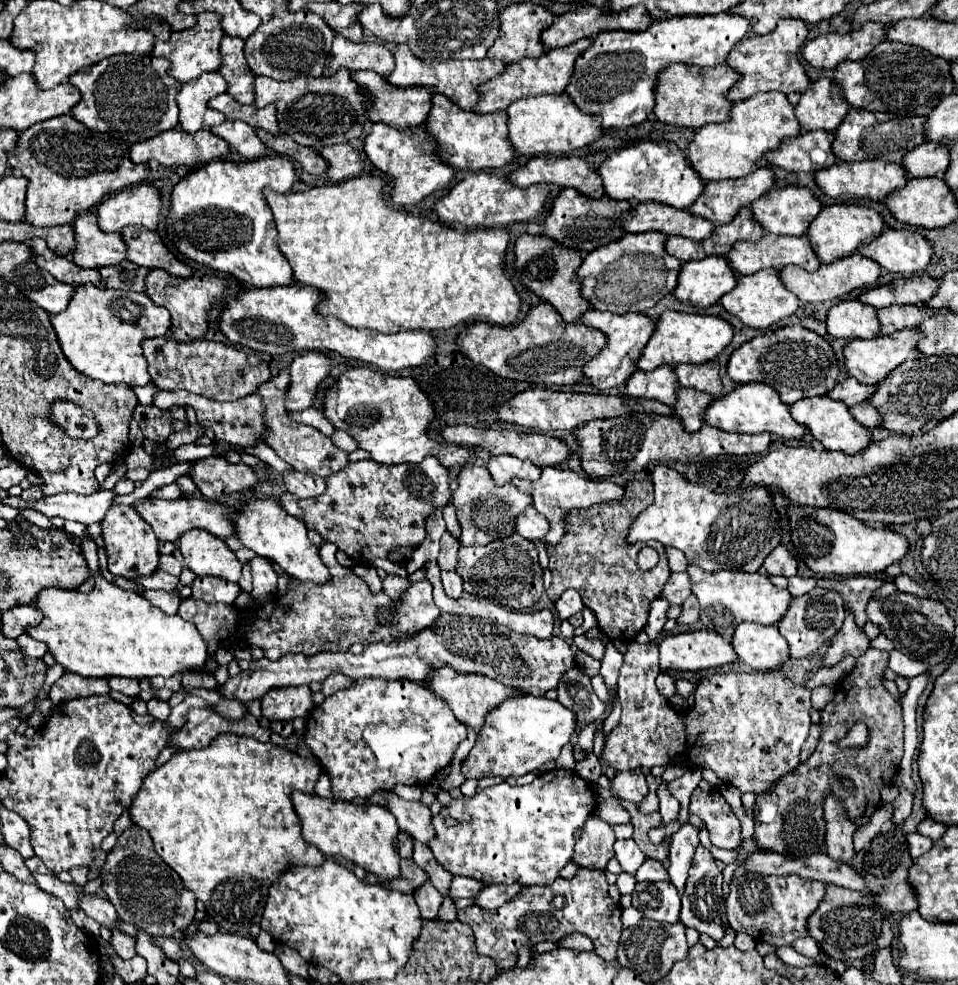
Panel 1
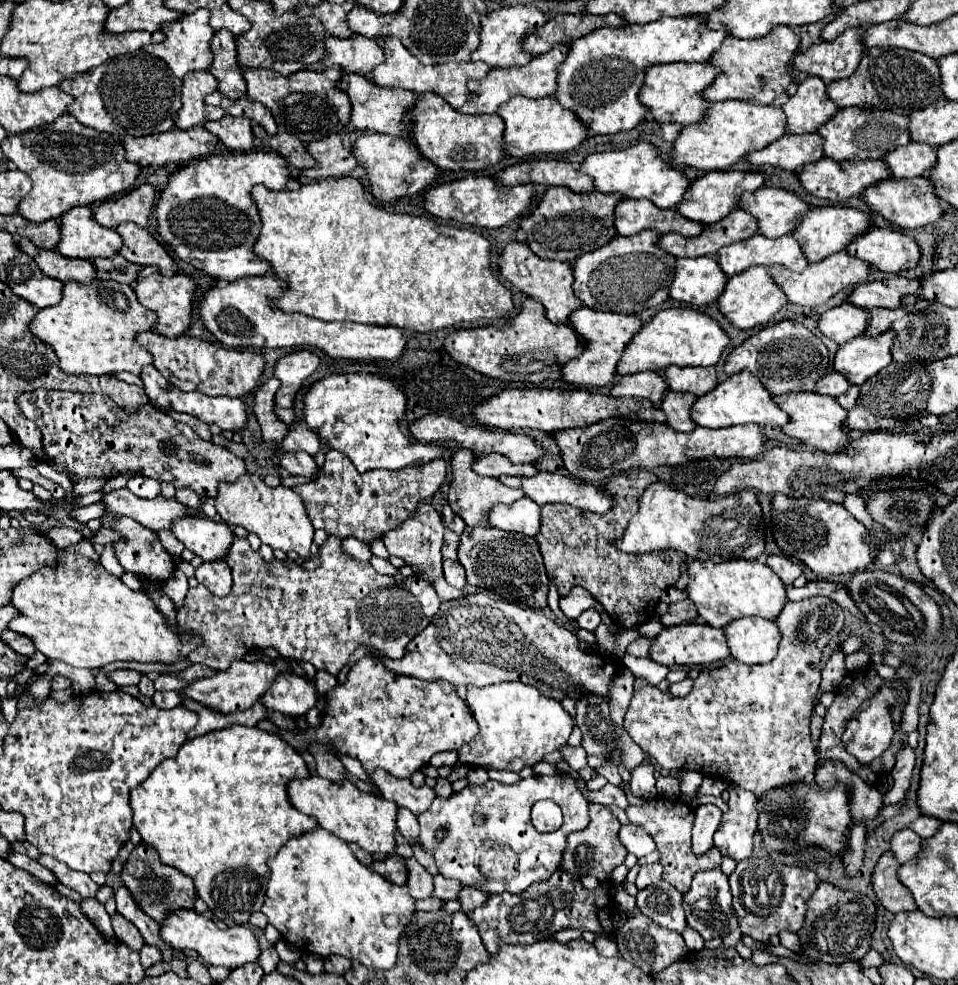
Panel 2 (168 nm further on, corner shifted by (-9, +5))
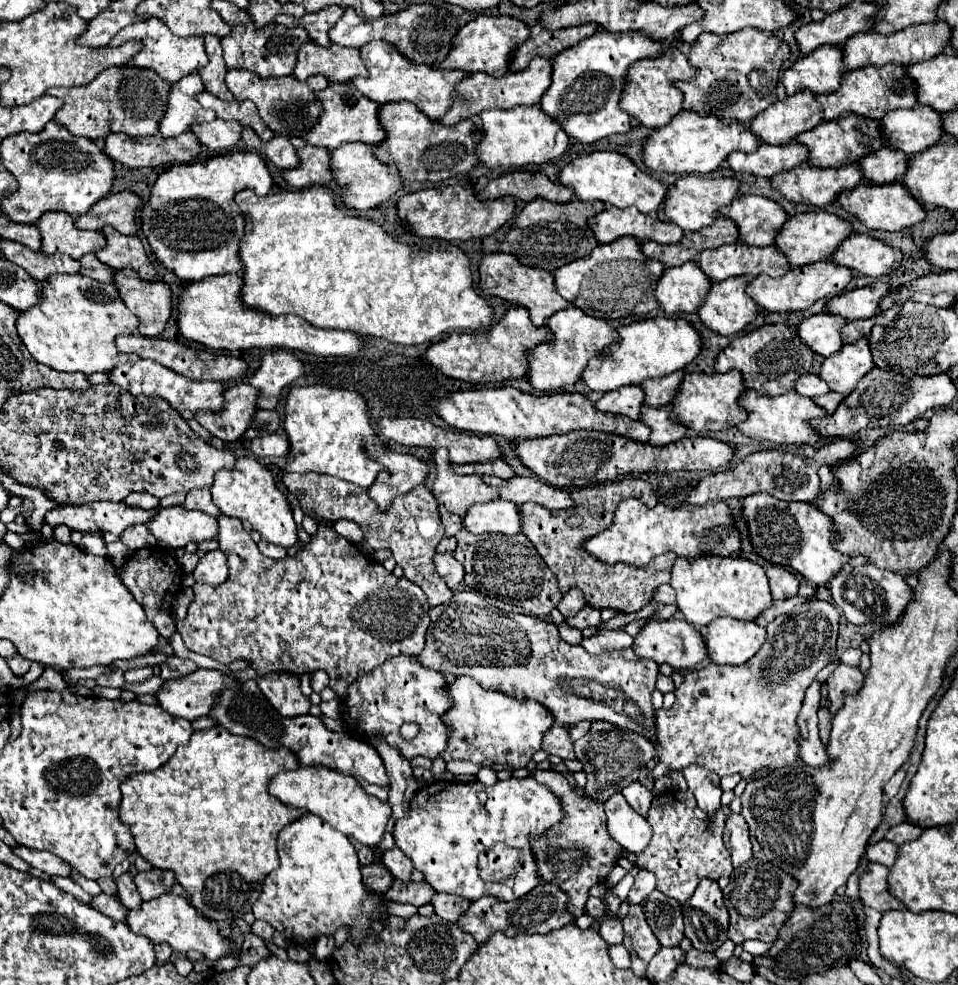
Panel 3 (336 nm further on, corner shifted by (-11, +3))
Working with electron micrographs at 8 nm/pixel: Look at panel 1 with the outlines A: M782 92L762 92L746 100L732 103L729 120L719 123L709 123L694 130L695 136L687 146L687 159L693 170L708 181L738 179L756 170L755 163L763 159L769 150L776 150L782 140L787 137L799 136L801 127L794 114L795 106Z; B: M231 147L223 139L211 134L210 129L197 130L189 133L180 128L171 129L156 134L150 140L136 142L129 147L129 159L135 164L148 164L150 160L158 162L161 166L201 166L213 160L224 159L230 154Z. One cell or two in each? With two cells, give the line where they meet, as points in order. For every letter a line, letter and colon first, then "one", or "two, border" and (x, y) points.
A: one
B: one

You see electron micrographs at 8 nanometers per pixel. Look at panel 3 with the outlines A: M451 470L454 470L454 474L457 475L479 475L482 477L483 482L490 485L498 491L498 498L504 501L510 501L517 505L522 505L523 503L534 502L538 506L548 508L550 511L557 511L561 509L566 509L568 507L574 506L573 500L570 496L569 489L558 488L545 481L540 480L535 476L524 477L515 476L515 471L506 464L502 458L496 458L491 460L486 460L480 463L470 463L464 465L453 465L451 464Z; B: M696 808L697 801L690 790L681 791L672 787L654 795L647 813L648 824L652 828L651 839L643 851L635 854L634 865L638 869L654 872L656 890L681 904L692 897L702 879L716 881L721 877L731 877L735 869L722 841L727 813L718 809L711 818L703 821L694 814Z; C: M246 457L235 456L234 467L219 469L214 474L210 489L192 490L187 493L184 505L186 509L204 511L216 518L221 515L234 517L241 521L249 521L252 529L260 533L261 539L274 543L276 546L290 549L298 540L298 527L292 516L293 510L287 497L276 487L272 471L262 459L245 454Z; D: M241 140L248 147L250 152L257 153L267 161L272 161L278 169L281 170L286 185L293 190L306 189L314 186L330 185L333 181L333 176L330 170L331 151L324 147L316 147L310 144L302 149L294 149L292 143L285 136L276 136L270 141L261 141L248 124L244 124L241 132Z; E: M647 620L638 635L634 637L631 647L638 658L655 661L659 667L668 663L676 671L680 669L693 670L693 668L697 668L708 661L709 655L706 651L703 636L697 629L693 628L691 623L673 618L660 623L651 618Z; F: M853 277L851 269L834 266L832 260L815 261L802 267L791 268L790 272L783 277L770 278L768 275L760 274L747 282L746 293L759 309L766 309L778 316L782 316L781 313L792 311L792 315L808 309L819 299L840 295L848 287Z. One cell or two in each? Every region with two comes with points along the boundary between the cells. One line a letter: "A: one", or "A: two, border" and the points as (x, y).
A: two, border (481, 476), (483, 474), (500, 478), (514, 476)
B: one
C: two, border (210, 489), (211, 501), (222, 514)
D: two, border (296, 150), (297, 164), (292, 168), (281, 170)
E: one
F: one

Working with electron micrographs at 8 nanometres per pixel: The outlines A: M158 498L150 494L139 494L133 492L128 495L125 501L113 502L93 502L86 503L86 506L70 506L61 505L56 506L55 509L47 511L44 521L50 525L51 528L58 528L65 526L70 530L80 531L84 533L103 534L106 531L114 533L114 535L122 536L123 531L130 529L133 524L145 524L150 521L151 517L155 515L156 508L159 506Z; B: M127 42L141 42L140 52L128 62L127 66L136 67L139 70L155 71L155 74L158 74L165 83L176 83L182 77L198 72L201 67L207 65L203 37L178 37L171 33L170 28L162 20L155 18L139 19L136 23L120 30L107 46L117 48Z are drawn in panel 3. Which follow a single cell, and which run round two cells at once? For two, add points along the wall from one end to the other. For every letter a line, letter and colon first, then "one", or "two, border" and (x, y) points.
A: two, border (125, 501), (128, 506), (154, 510)
B: one

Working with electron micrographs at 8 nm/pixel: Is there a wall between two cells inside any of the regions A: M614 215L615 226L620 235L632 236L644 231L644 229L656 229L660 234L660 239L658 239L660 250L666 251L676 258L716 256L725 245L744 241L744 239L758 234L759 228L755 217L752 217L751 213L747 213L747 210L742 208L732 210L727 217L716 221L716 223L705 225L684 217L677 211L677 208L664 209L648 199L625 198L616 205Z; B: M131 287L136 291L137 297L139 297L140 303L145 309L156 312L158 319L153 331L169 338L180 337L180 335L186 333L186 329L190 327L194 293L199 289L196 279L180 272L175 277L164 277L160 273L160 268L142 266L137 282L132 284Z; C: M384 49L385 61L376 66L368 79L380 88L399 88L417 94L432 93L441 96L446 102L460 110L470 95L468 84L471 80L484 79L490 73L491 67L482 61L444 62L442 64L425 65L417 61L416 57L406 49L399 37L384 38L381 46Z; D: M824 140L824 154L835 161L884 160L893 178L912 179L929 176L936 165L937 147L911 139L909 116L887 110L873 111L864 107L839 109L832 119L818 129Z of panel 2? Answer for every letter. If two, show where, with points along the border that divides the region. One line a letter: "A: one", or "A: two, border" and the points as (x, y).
A: two, border (705, 225), (703, 230), (695, 236), (684, 236), (679, 232), (672, 231), (660, 234)
B: one
C: one
D: two, border (913, 140), (905, 145), (894, 148), (884, 159)

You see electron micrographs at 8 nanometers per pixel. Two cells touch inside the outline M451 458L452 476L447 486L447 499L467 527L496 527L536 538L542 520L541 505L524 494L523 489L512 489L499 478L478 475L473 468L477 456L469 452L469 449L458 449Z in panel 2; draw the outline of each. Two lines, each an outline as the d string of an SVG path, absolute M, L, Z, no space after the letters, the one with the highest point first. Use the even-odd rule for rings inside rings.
M460 448L451 457L451 483L447 486L447 499L449 505L464 520L467 527L491 527L489 522L489 513L495 505L512 505L515 501L527 497L523 489L512 489L503 483L499 478L481 477L474 471L473 466L477 456L469 452L469 449Z
M528 496L515 501L512 505L495 505L489 513L491 527L527 537L536 538L540 532L541 520L541 505L537 505Z

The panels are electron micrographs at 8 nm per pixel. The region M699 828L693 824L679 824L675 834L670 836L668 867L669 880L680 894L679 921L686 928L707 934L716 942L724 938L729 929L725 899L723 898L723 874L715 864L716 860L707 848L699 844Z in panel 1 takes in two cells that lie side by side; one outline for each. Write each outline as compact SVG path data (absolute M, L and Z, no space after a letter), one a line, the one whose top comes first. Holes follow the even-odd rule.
M679 824L675 834L670 836L668 867L669 880L676 886L678 894L685 890L695 852L699 844L699 828L693 824Z
M702 845L698 846L692 860L689 876L685 883L685 890L680 895L679 921L686 928L697 930L700 934L707 934L716 942L724 938L729 929L725 899L723 898L723 874L715 864L716 860L711 852Z

